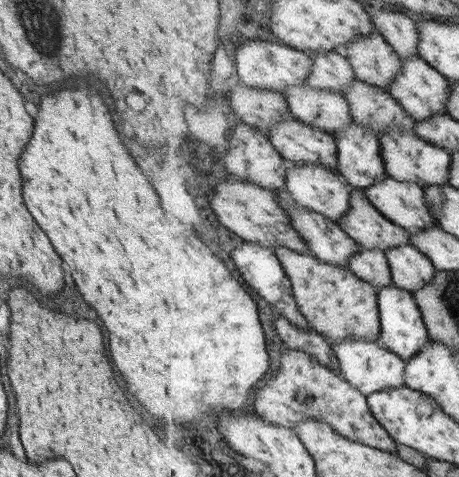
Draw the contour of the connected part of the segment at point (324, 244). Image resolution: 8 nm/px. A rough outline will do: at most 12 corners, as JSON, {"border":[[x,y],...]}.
{"border":[[287,189],[276,195],[304,234],[311,253],[350,266],[362,248],[339,222],[299,205]]}

